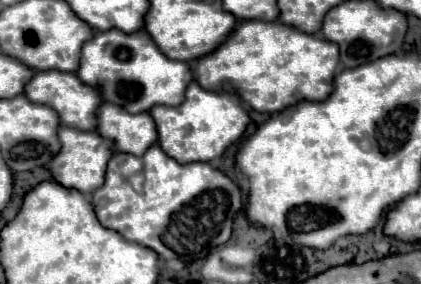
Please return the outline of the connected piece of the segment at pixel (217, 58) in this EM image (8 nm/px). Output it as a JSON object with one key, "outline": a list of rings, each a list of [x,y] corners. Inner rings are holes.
{"outline":[[[246,20],[238,24],[238,28],[226,38],[226,42],[218,50],[198,60],[194,68],[194,76],[198,84],[202,84],[202,88],[216,92],[234,92],[250,108],[258,112],[280,112],[282,108],[302,100],[310,100],[310,102],[326,100],[334,88],[332,82],[334,82],[336,66],[338,66],[338,44],[322,38],[320,34],[306,34],[282,22]]]}

